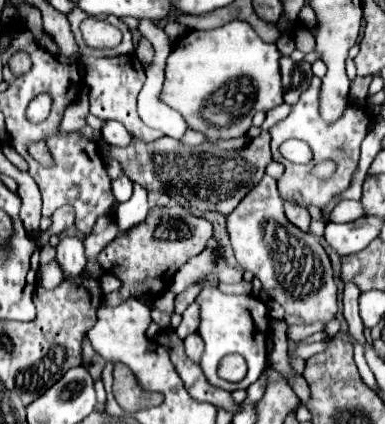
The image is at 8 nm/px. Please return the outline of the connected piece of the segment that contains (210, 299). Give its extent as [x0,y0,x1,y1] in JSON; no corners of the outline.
[196,287,270,392]

